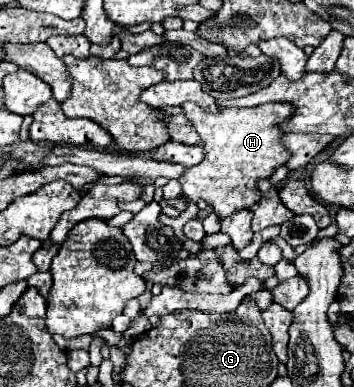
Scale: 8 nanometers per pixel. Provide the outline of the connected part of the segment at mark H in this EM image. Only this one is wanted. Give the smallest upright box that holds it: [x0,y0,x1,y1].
[178,102,292,220]

